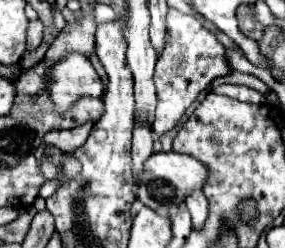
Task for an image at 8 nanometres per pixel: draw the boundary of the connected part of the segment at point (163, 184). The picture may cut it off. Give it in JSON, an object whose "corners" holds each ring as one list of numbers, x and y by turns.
{"corners":[[158,152,146,160,146,172,142,176,142,184,138,186,138,200,152,210,166,210,168,206,178,206,186,200,186,196,194,190,204,190,208,180,208,170,194,156,178,154,178,152]]}

